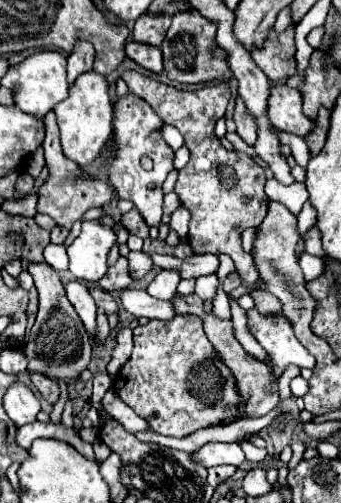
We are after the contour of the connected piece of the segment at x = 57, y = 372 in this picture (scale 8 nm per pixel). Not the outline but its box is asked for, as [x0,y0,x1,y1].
[22,264,92,382]

